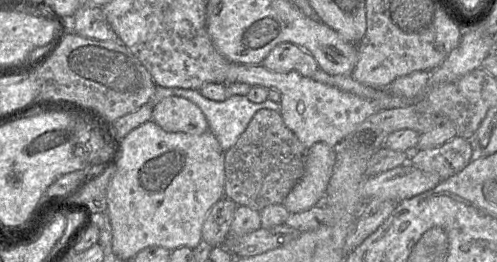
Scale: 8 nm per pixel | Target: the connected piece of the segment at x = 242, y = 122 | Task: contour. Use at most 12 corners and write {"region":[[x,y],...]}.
{"region":[[157,85],[147,104],[169,96],[201,109],[224,152],[259,110],[280,112],[280,103],[253,103],[246,95],[218,102],[199,90]]}

